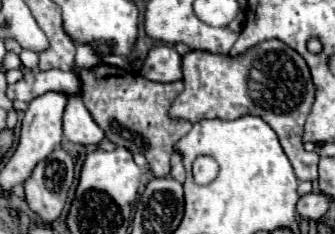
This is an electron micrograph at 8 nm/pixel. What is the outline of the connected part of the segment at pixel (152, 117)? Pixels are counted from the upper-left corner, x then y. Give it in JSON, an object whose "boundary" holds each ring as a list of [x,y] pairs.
{"boundary":[[[106,63],[90,69],[78,69],[78,79],[82,85],[82,101],[104,135],[114,145],[144,155],[154,177],[166,177],[170,173],[170,157],[174,153],[172,145],[192,129],[190,121],[168,115],[170,105],[182,93],[184,83],[156,83],[140,73],[124,71]]]}

